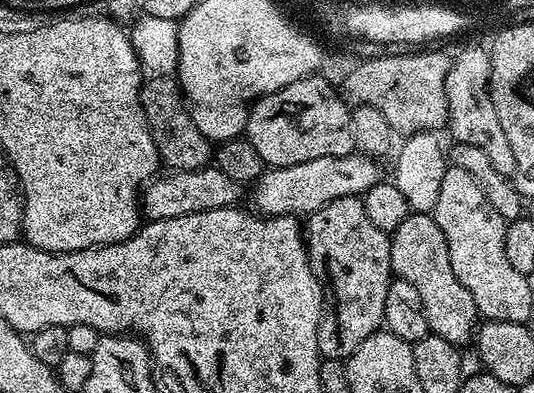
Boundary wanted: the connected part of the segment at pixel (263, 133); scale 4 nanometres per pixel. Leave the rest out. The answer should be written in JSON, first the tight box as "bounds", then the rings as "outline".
{"bounds":[244,74,354,168],"outline":[[[314,74],[305,80],[291,82],[291,86],[283,86],[283,90],[261,97],[250,107],[244,135],[251,146],[259,150],[259,158],[263,158],[266,166],[286,168],[299,162],[311,162],[311,158],[347,156],[354,151],[349,125],[350,105],[338,89],[337,93],[319,77]]]}

